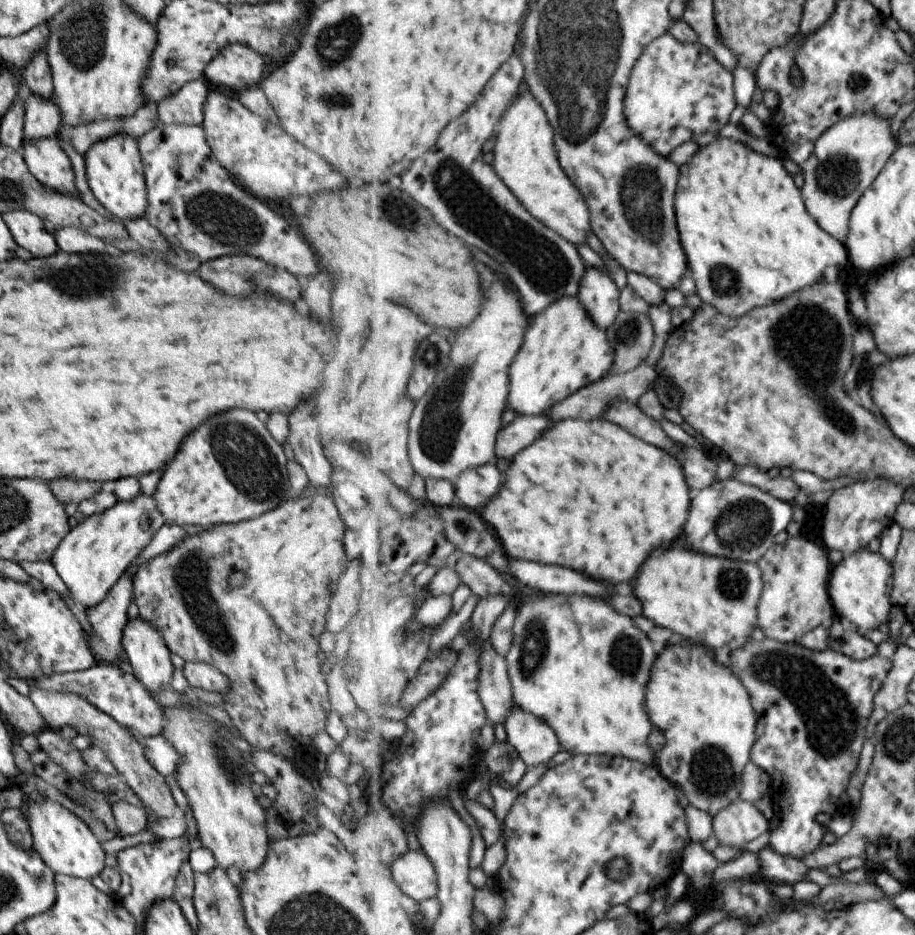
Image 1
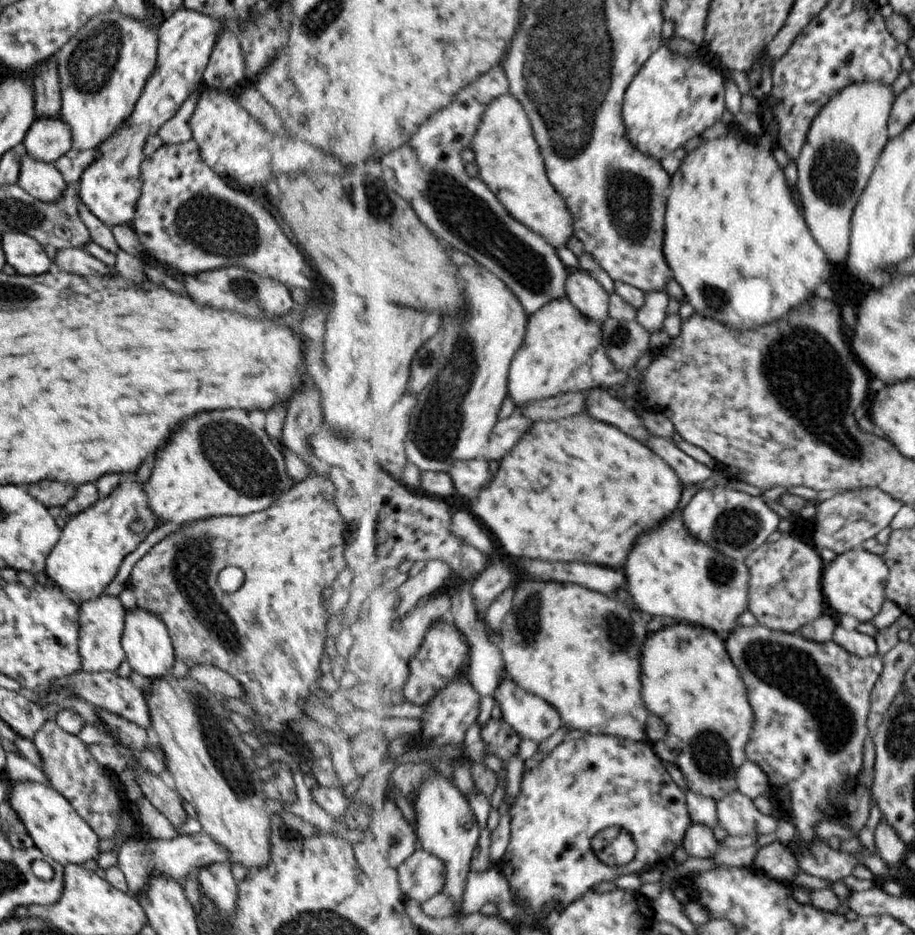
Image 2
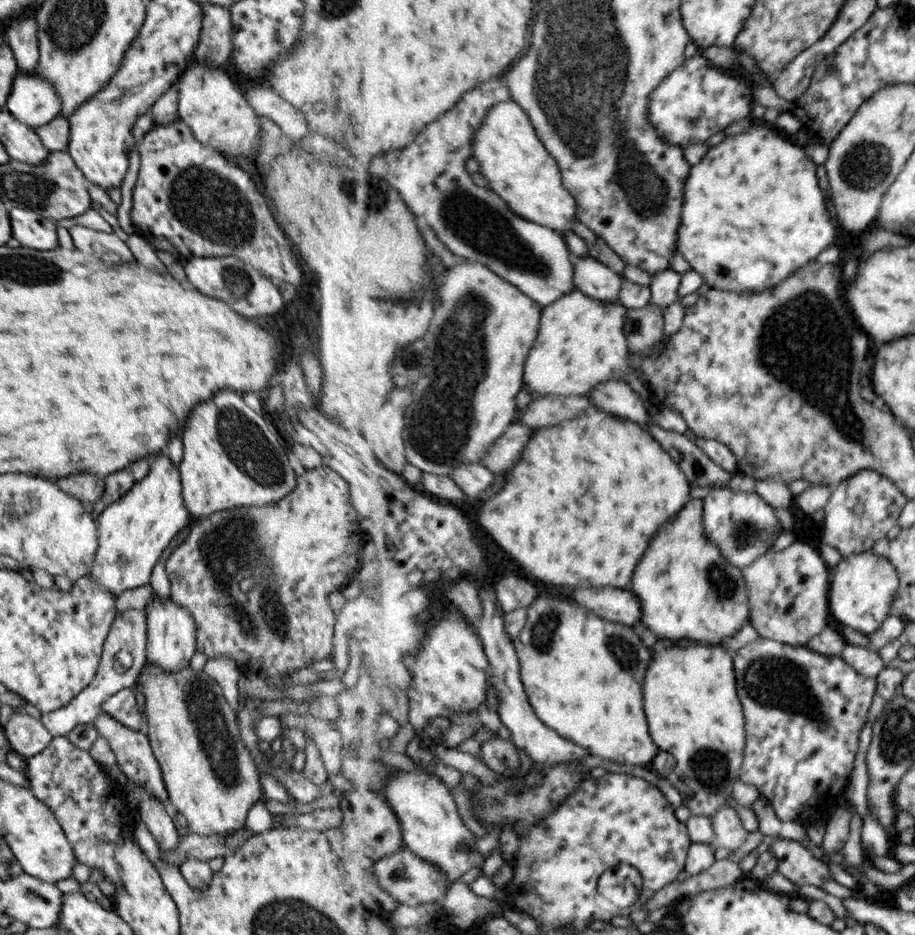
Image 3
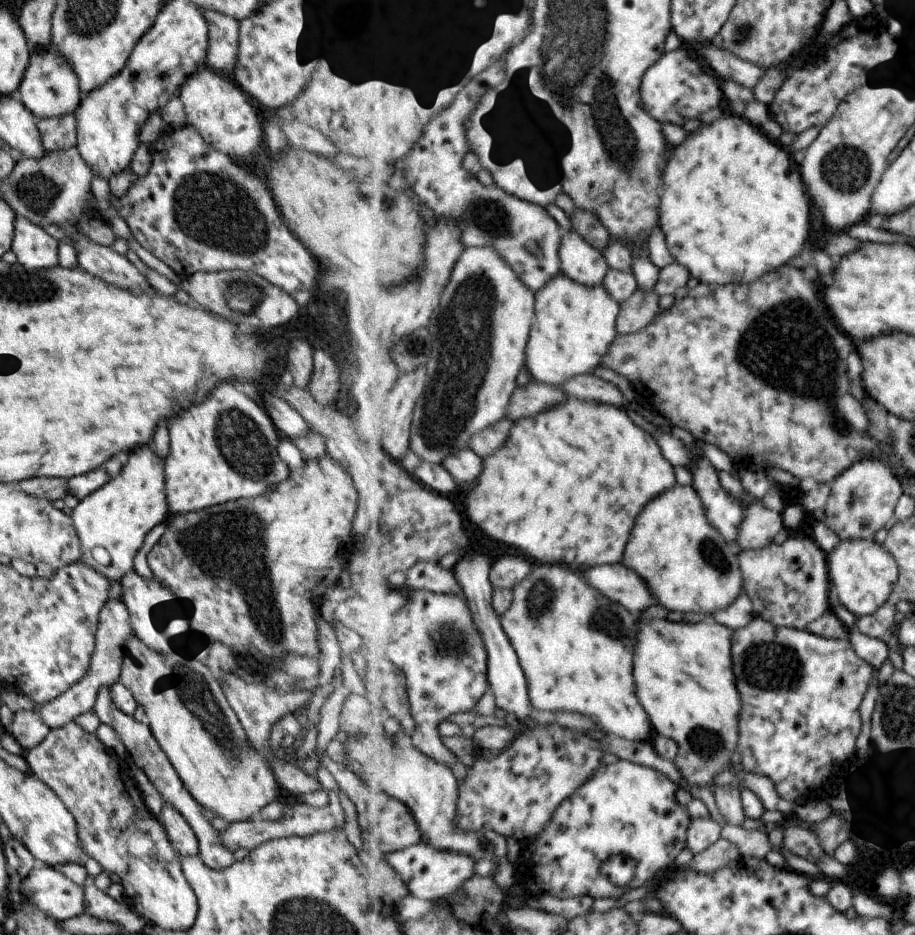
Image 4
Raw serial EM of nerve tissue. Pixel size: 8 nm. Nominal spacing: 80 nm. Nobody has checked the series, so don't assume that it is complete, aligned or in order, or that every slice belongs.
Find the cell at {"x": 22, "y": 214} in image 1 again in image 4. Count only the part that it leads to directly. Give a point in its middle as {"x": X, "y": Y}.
{"x": 32, "y": 247}

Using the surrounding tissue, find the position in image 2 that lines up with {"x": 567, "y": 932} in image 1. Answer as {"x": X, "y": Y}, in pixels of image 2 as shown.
{"x": 564, "y": 906}

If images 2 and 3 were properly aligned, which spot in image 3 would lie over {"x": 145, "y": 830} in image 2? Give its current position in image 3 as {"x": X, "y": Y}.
{"x": 130, "y": 844}

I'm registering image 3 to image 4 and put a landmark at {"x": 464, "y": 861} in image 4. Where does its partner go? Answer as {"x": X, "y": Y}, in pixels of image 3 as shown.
{"x": 458, "y": 869}

